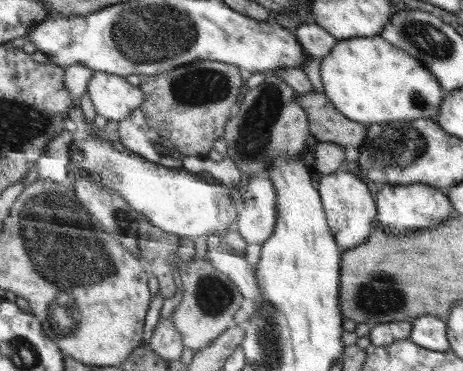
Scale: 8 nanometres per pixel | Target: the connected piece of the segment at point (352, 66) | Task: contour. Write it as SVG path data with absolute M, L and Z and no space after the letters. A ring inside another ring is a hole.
M379 35L373 37L353 37L338 41L333 49L321 59L321 81L325 87L324 95L332 101L349 120L365 126L375 123L389 123L399 119L437 120L444 104L439 81L427 65L413 58L411 54L397 49L391 42Z

